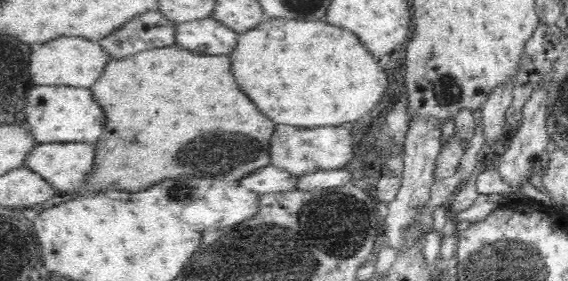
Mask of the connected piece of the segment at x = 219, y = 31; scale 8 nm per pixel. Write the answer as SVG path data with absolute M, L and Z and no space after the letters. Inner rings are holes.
M215 18L177 23L177 45L202 55L230 55L240 44L240 33Z

